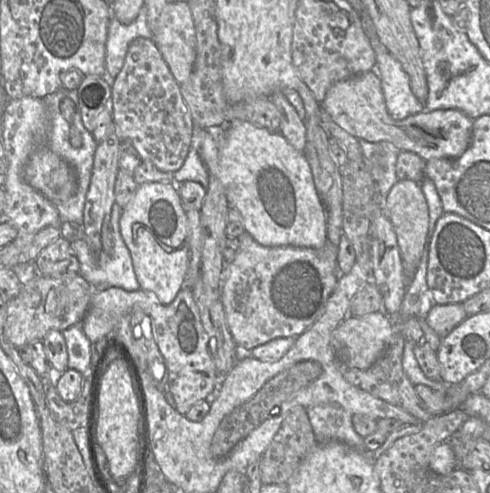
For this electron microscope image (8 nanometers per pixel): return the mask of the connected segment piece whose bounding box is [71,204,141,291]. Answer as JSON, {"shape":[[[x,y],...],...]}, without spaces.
{"shape":[[[114,204],[110,223],[113,238],[112,254],[107,254],[104,250],[102,250],[100,254],[95,254],[85,240],[85,236],[83,236],[83,227],[76,229],[76,238],[71,241],[80,264],[80,274],[92,287],[118,287],[126,291],[141,289],[136,278],[131,254],[120,233],[119,220],[122,211],[122,207],[118,204]]]}

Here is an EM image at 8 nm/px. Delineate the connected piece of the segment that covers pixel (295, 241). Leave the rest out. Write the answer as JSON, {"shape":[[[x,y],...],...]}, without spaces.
{"shape":[[[247,121],[237,122],[219,129],[199,132],[196,132],[194,126],[194,135],[191,148],[198,151],[210,175],[219,179],[221,185],[225,188],[229,204],[241,213],[245,232],[251,235],[257,243],[265,247],[295,246],[315,250],[320,250],[326,246],[327,225],[325,209],[317,192],[310,165],[303,152],[298,151],[291,146],[281,133],[270,132],[265,128],[257,127]]]}

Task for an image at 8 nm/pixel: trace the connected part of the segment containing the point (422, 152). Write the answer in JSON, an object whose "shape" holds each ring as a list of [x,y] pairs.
{"shape":[[[376,70],[336,82],[330,87],[320,104],[333,121],[352,136],[369,142],[388,142],[393,148],[413,152],[426,161],[459,157],[466,151],[471,142],[474,119],[457,109],[423,110],[405,119],[394,120],[387,111],[381,79]]]}

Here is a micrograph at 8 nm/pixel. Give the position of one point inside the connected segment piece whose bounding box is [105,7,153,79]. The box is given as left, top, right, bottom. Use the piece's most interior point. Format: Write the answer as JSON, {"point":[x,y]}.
{"point":[120,36]}

